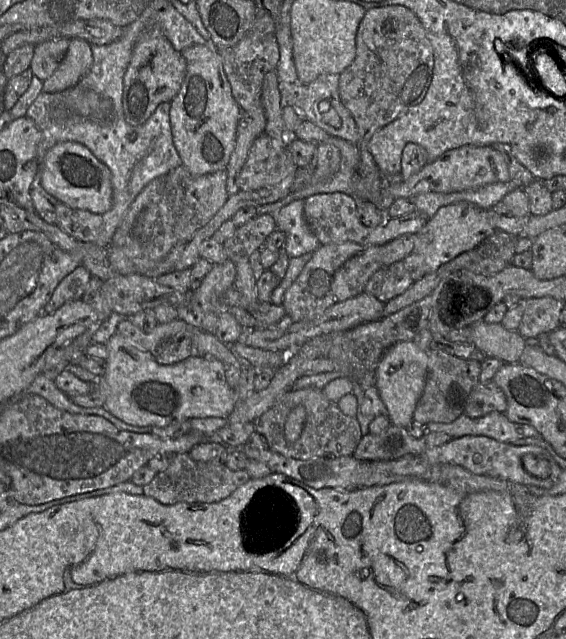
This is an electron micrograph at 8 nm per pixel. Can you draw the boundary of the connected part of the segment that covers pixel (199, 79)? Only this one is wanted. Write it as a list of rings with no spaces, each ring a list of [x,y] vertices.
[[[210,42],[187,47],[181,54],[186,60],[186,74],[170,108],[174,146],[183,166],[193,175],[226,170],[242,110],[232,95],[222,58]]]

